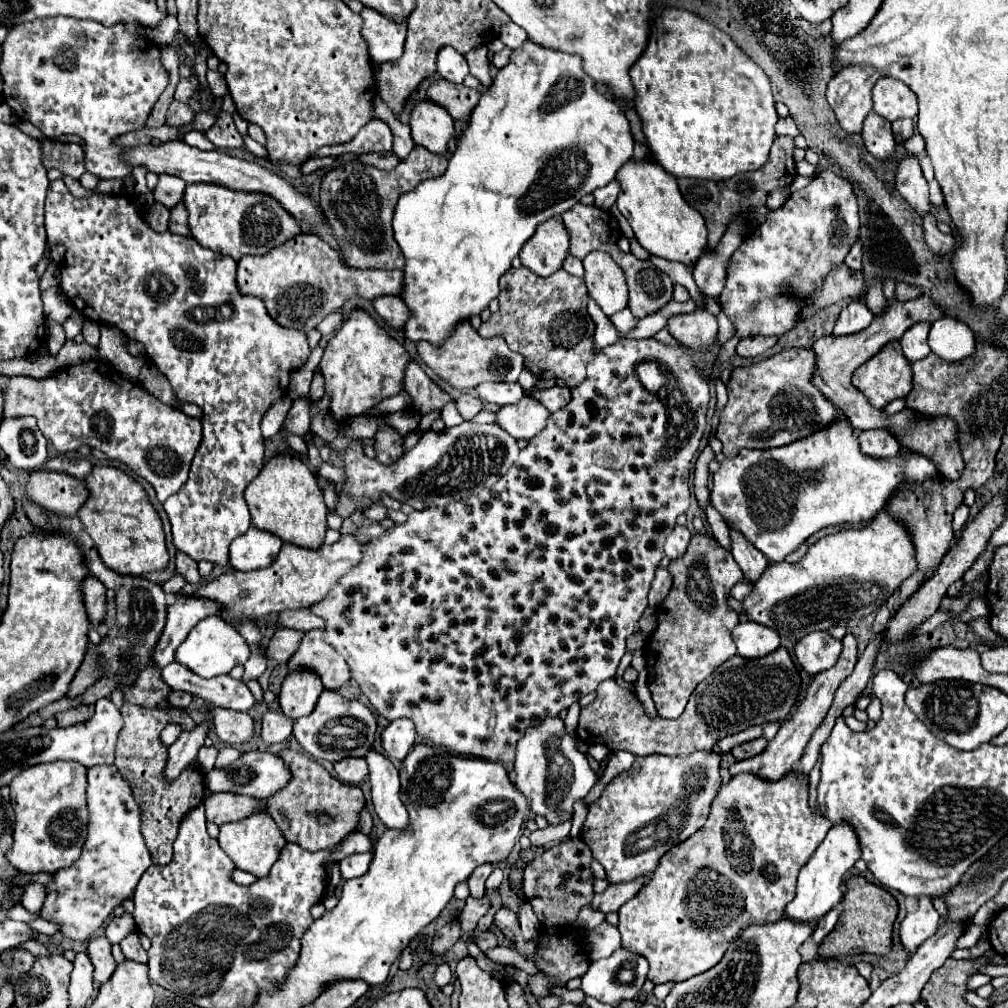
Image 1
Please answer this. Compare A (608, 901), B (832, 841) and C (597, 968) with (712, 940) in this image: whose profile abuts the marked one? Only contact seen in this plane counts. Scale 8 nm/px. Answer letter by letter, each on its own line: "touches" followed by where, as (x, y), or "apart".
A: touches (632, 897)
B: touches (802, 867)
C: touches (640, 955)

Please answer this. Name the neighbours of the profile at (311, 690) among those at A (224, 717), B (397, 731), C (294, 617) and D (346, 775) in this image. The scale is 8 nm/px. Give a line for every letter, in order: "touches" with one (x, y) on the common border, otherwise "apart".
A: apart
B: apart
C: apart
D: apart

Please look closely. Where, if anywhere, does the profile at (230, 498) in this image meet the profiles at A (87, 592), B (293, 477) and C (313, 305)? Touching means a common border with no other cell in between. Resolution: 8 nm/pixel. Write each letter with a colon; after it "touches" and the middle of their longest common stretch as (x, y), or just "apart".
A: apart
B: touches (245, 491)
C: touches (264, 304)

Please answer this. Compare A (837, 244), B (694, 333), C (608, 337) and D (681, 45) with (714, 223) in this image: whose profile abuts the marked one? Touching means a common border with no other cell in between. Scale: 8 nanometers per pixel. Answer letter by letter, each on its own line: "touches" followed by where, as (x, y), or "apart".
A: touches (761, 224)
B: apart
C: apart
D: touches (736, 174)

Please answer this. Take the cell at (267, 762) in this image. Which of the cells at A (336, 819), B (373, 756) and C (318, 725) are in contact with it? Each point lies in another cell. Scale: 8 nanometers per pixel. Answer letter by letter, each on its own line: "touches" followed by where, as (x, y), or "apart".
A: touches (289, 777)
B: apart
C: apart

